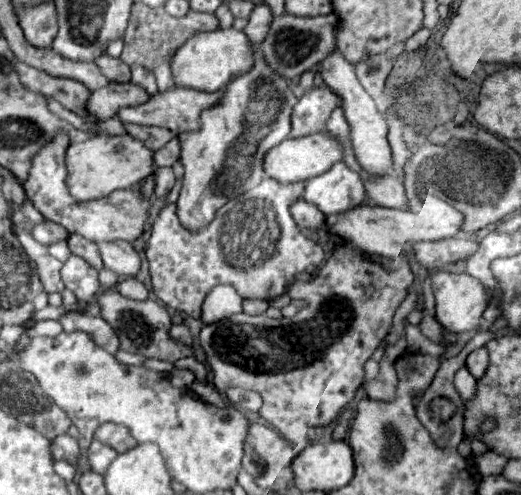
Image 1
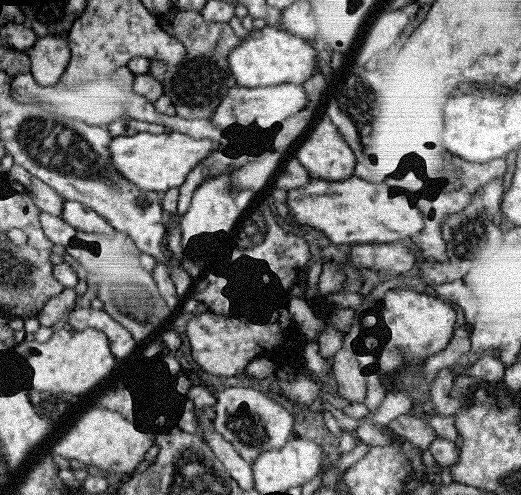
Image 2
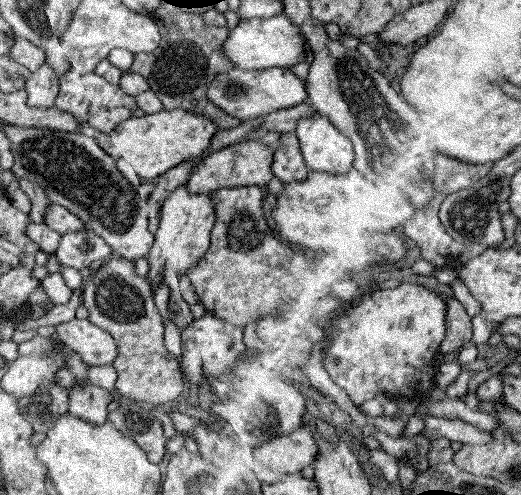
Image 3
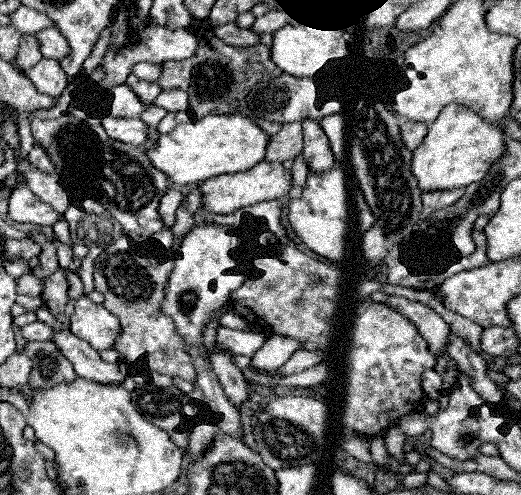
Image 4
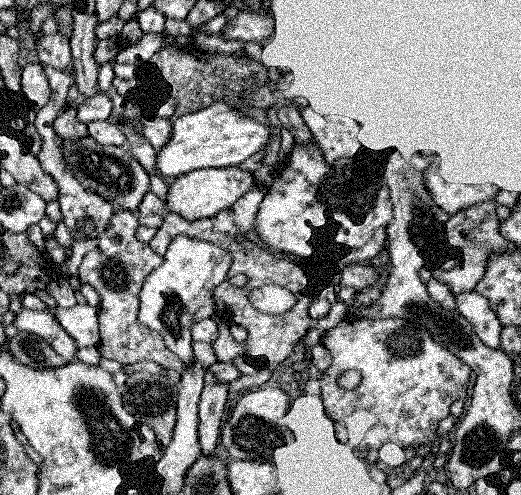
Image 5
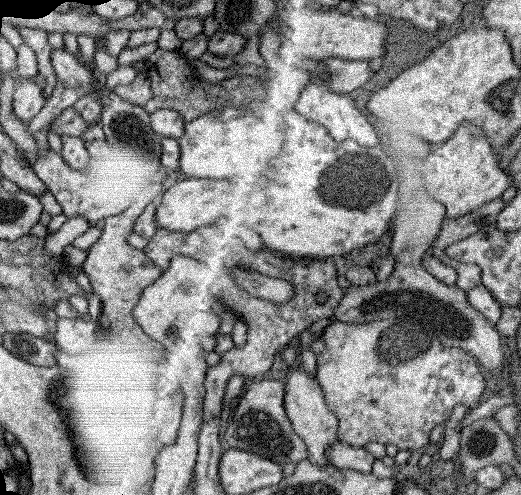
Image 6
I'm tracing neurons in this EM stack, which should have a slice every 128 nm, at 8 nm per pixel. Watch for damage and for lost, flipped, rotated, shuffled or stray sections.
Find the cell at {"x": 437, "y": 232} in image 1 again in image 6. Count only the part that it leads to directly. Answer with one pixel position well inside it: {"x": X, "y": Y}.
{"x": 322, "y": 199}

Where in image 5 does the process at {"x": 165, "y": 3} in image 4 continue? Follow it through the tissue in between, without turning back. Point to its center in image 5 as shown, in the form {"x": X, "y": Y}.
{"x": 151, "y": 21}

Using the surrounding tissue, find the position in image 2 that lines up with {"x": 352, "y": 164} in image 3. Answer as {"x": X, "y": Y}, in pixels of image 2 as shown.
{"x": 348, "y": 158}

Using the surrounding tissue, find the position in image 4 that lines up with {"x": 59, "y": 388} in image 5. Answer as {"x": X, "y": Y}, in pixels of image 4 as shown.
{"x": 67, "y": 389}

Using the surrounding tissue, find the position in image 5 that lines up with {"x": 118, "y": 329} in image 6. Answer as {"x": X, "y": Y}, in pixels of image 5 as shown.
{"x": 120, "y": 321}

